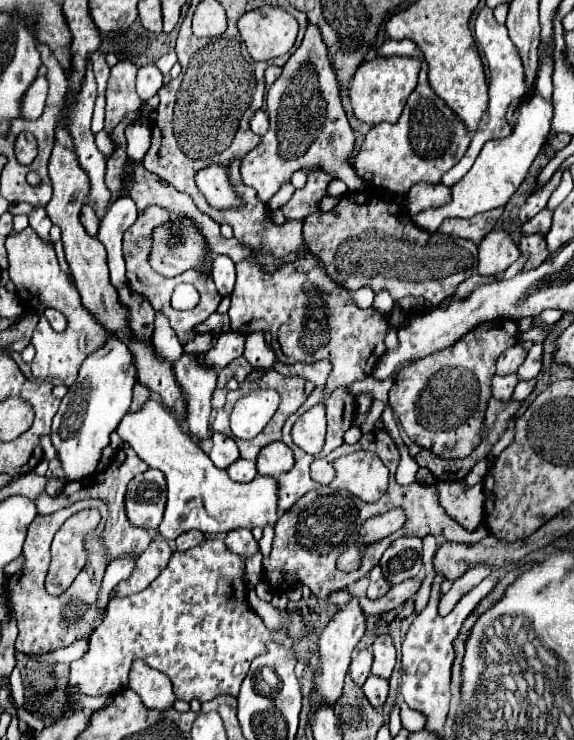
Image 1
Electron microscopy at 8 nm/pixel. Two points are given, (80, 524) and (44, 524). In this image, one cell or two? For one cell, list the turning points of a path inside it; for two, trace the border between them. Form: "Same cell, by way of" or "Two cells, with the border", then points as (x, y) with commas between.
Two cells, with the border (99, 510), (90, 508), (79, 511), (61, 525), (50, 546), (51, 562), (46, 579)

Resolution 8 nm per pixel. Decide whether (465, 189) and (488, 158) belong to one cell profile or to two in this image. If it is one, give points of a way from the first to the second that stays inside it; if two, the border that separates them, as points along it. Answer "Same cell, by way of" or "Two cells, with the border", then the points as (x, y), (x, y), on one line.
Same cell, by way of (483, 178)

